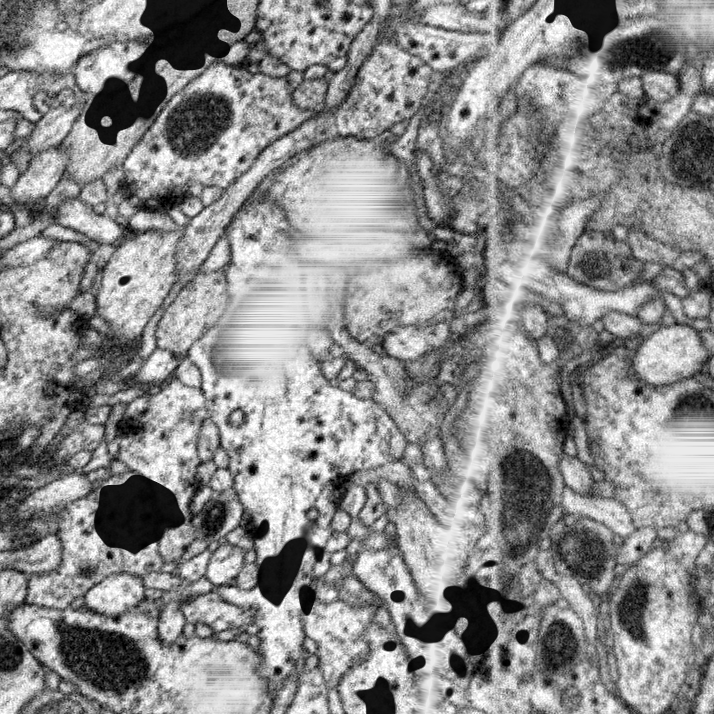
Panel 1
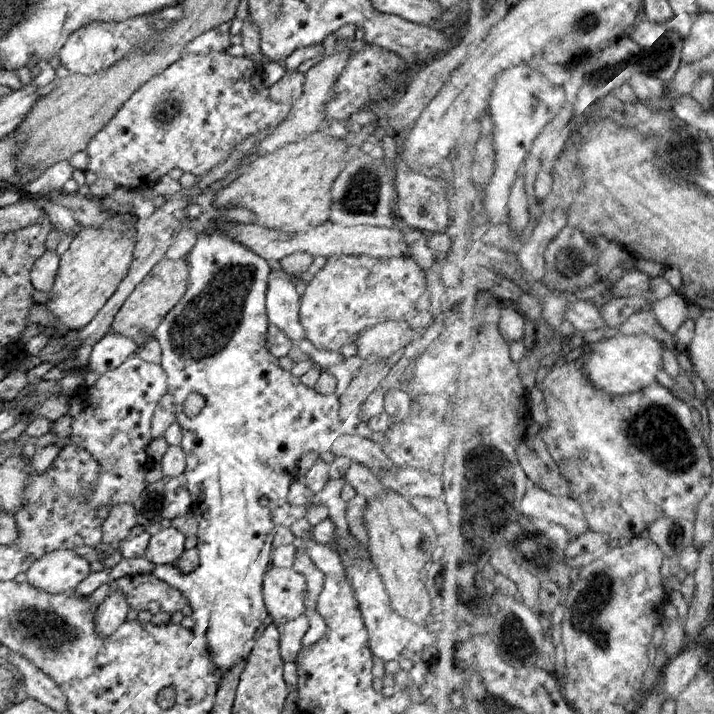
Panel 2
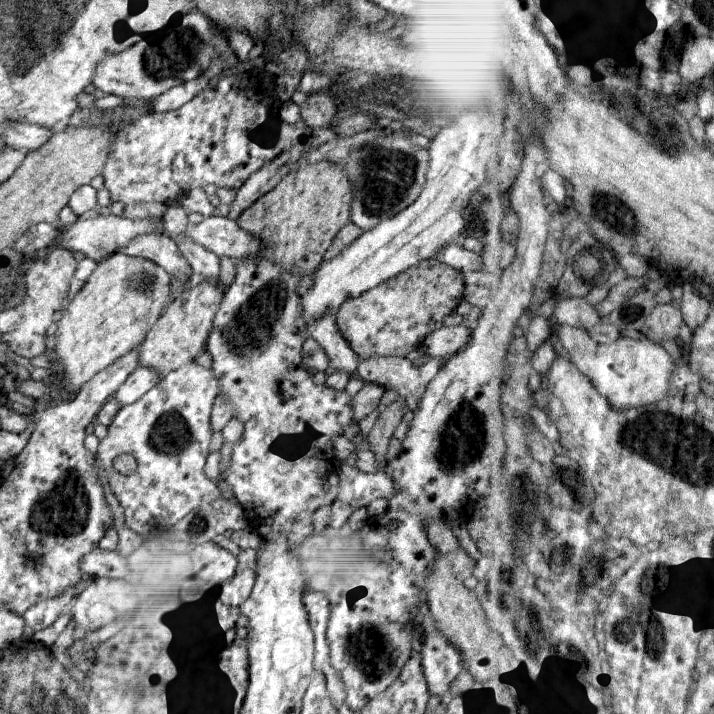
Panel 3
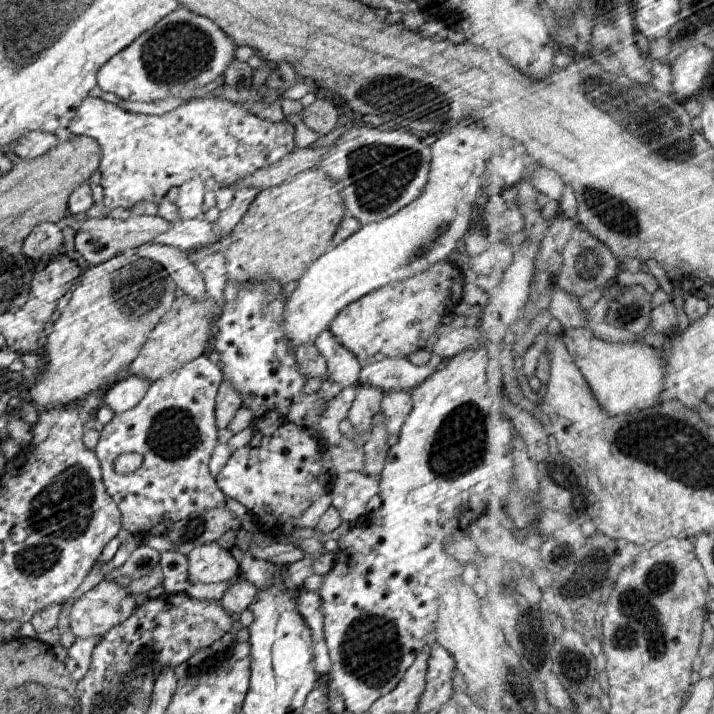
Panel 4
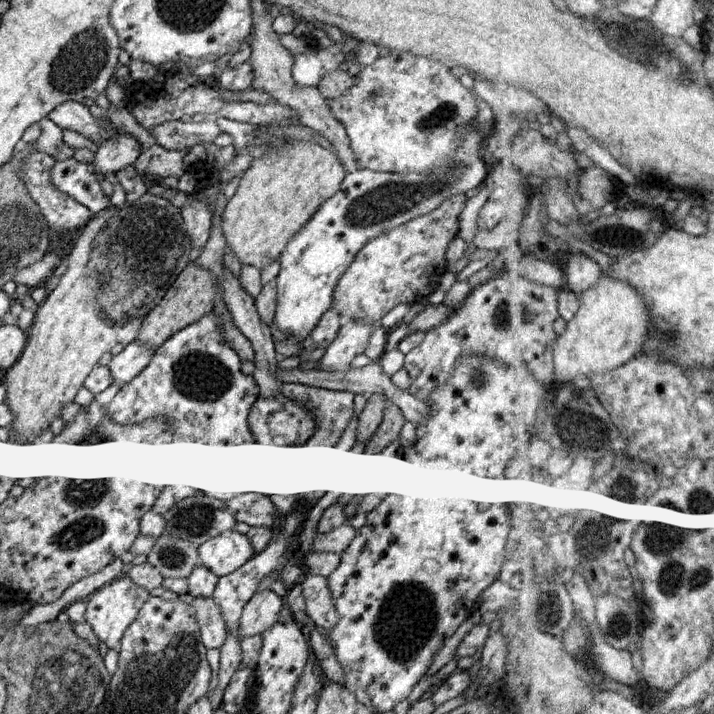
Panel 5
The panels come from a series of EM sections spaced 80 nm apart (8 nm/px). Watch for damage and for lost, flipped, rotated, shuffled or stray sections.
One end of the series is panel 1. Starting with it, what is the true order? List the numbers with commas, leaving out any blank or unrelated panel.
1, 2, 3, 4, 5

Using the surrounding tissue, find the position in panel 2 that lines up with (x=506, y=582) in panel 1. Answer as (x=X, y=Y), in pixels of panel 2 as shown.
(x=462, y=575)

